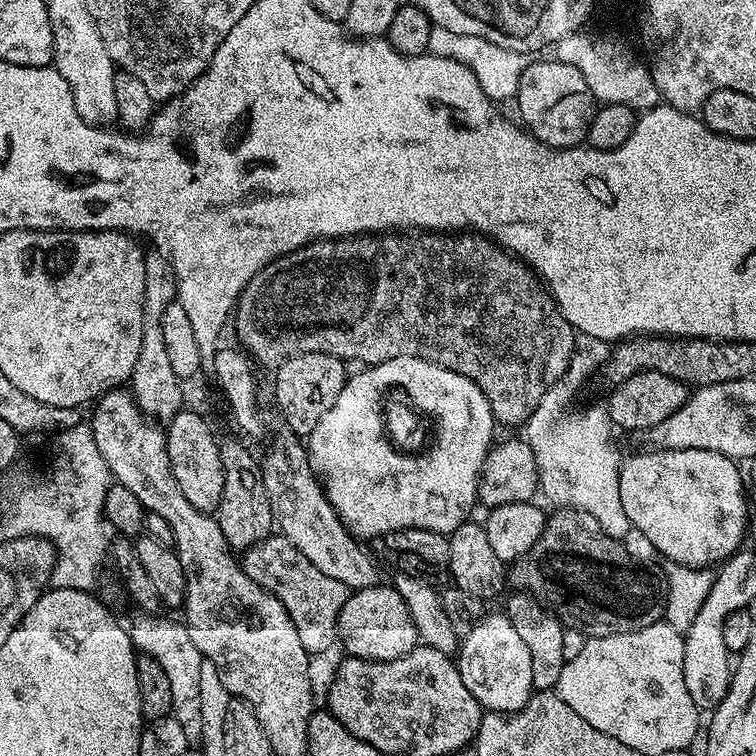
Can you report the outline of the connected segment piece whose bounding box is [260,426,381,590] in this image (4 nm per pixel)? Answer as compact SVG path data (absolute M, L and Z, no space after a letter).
M283 426L272 436L268 453L260 460L260 473L266 482L266 498L270 498L270 510L279 535L294 545L322 574L342 582L349 590L375 588L381 583L376 564L364 553L359 539L340 521L336 507L324 495L320 481L308 461L305 441Z

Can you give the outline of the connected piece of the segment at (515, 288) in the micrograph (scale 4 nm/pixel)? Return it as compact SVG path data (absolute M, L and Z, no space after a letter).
M397 230L383 234L361 234L358 236L341 236L313 240L311 244L303 244L285 256L271 260L241 292L234 309L234 324L236 320L236 336L241 340L243 351L257 365L265 364L269 370L275 369L286 358L294 358L297 354L330 354L334 358L358 358L368 366L390 362L394 358L422 358L426 362L434 362L446 370L454 370L454 374L462 374L462 378L470 378L482 394L486 394L486 402L490 402L490 410L494 414L497 425L523 425L546 394L550 385L558 382L560 375L567 370L573 353L577 351L576 339L578 333L566 322L560 312L556 299L539 276L524 263L523 260L505 252L495 240L473 234L464 230L459 234L446 232L426 232L423 230Z

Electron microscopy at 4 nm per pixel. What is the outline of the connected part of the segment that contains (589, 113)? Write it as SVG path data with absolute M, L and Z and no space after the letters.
M555 58L533 59L518 82L514 105L520 111L523 127L532 133L535 140L552 148L575 148L585 143L588 127L598 107L586 78L574 66L566 66Z

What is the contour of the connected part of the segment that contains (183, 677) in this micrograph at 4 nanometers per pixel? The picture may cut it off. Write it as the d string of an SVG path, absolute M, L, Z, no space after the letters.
M137 613L130 623L129 636L133 648L145 656L150 656L160 664L169 683L172 693L172 711L185 732L186 742L190 748L200 746L202 738L202 713L200 697L200 669L204 658L194 645L193 638L186 624L174 621L155 613Z

